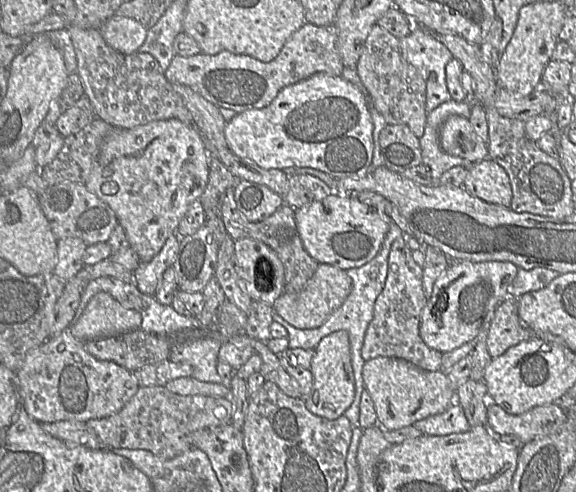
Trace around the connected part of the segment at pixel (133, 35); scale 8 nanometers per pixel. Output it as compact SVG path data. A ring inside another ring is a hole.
M113 16L99 30L111 48L123 54L132 54L144 44L148 29L133 18Z

